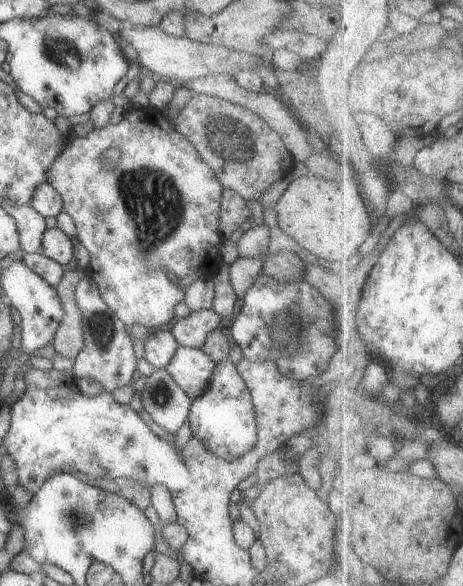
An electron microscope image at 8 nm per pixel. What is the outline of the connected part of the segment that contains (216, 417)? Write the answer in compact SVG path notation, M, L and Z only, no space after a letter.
M230 359L216 363L206 392L192 400L187 424L192 435L222 460L240 457L255 445L258 430L252 395Z

